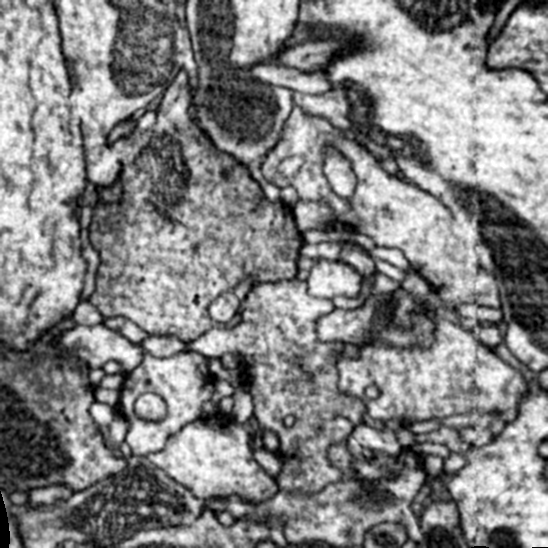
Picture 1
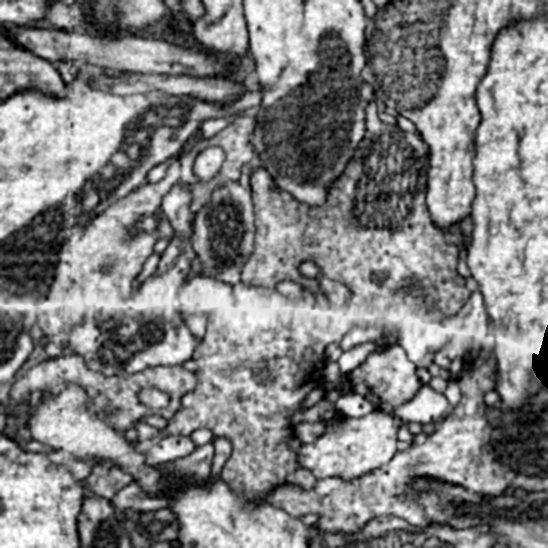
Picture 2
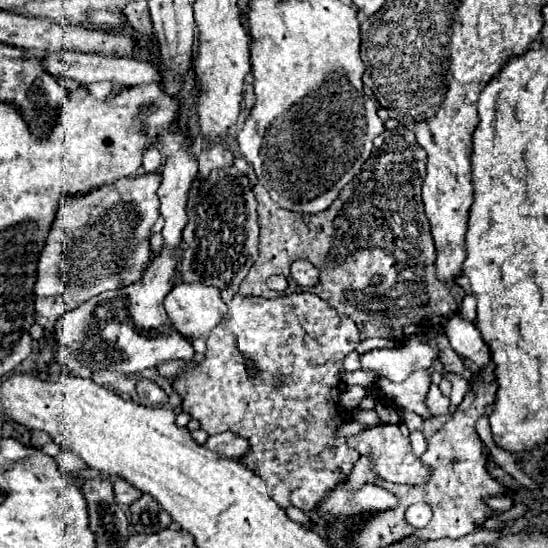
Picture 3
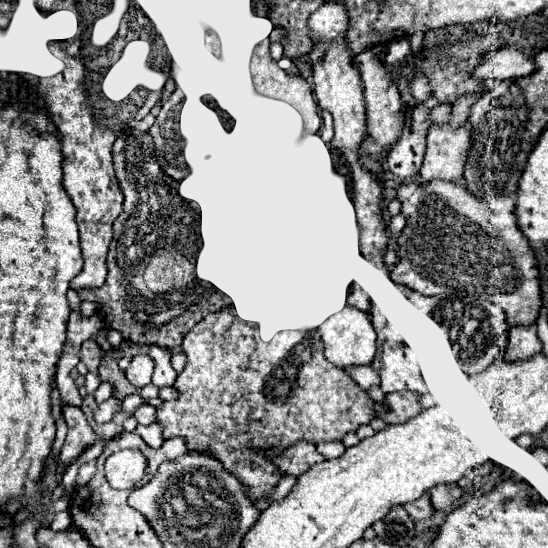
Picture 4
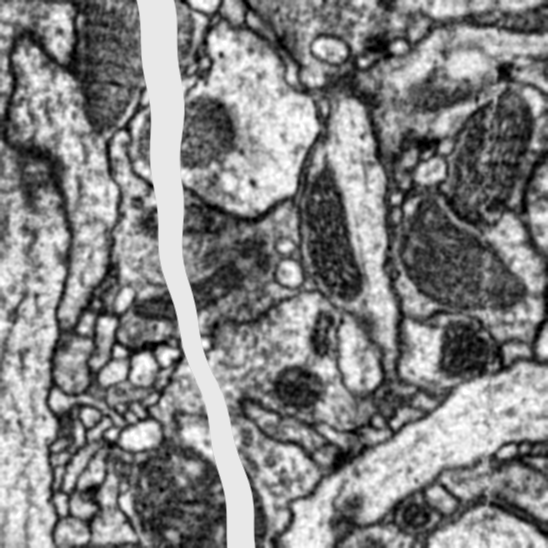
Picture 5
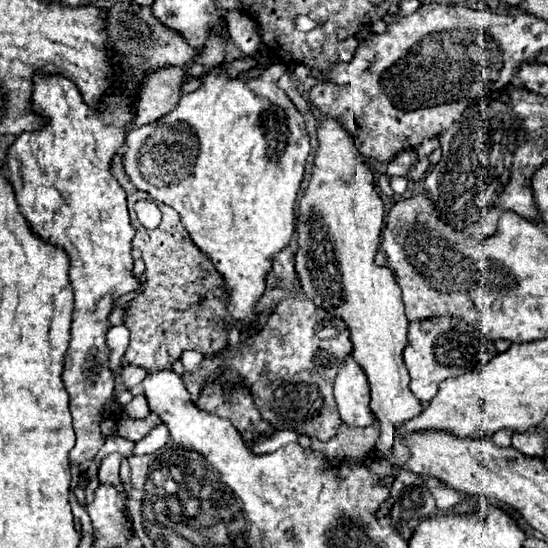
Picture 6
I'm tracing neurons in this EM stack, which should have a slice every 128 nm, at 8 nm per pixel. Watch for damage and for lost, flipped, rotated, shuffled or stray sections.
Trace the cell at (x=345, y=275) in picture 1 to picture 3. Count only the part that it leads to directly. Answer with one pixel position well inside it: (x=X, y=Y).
(x=194, y=308)

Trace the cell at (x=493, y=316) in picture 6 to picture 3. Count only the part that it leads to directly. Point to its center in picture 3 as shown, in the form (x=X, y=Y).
(x=99, y=242)

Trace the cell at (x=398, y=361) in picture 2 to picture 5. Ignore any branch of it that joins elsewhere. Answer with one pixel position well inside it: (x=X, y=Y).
(x=90, y=416)

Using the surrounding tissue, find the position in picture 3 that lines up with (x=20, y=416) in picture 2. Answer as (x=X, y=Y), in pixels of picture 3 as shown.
(x=24, y=409)

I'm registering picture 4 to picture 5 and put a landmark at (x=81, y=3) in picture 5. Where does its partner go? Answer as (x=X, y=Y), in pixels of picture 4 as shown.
(x=81, y=11)

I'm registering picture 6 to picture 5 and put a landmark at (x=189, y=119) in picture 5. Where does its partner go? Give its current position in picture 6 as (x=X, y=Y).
(x=173, y=132)

